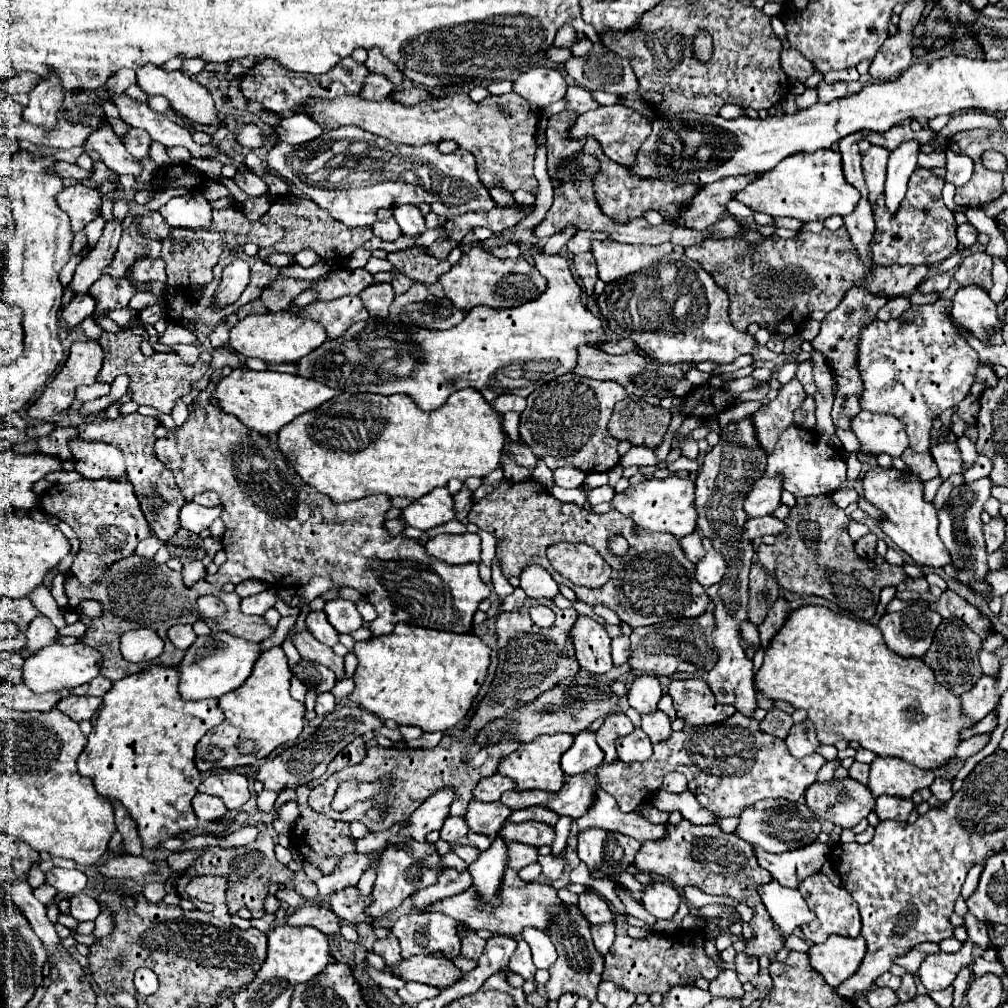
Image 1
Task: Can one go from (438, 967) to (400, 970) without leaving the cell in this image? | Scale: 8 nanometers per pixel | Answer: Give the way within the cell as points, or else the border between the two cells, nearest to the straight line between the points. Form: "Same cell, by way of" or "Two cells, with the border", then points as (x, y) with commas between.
Same cell, by way of (419, 967)

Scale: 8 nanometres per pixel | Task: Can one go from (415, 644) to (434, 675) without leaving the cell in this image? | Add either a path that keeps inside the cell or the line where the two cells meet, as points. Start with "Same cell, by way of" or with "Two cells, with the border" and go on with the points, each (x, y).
Same cell, by way of (424, 660)

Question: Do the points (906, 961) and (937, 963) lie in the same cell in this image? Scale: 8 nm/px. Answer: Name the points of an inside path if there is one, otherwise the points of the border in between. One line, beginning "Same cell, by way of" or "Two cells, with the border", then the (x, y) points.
Two cells, with the border (917, 974), (917, 971), (920, 969), (921, 963), (924, 961), (924, 958), (926, 958), (926, 956), (943, 952)

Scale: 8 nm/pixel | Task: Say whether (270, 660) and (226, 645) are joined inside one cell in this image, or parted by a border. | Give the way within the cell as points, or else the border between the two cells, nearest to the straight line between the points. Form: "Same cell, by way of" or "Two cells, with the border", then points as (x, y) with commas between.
Two cells, with the border (218, 699), (224, 697), (224, 694), (232, 693), (232, 690), (240, 689), (240, 686), (247, 682), (261, 652)

